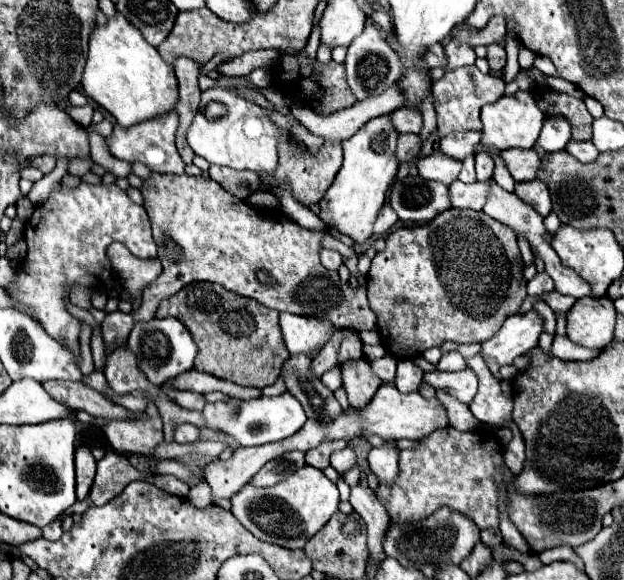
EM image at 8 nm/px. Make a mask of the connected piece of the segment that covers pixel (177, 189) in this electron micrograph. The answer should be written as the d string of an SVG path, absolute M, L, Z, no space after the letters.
M153 173L141 187L145 199L145 211L151 219L153 239L159 247L159 261L163 263L163 273L143 291L143 305L133 313L135 323L153 319L159 303L193 281L211 281L223 285L243 297L251 297L265 307L275 311L287 311L303 317L317 317L331 321L337 329L369 331L375 329L375 313L367 303L367 289L353 289L347 281L341 281L339 273L325 269L319 261L319 239L321 233L303 229L291 217L279 209L257 209L245 201L229 195L213 179L189 177L189 175L161 175Z

